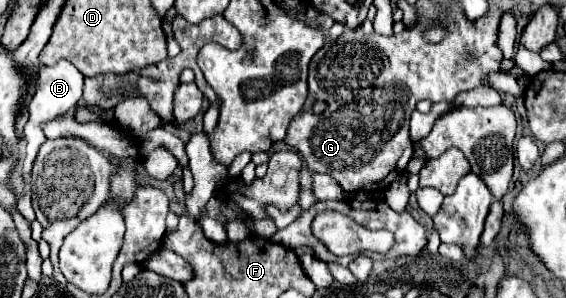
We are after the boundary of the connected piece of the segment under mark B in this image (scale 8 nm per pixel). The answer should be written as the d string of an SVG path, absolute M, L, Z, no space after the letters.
M60 60L54 66L40 66L40 74L38 74L38 82L36 82L36 94L34 94L30 106L28 106L30 120L28 120L26 128L24 128L27 142L26 157L20 164L20 174L22 174L26 185L29 185L31 181L32 166L34 158L38 154L38 148L46 140L46 136L42 134L42 130L38 126L42 122L46 122L46 120L58 118L58 116L66 114L70 108L74 108L78 104L78 100L82 98L82 84L84 84L84 76L68 60Z

